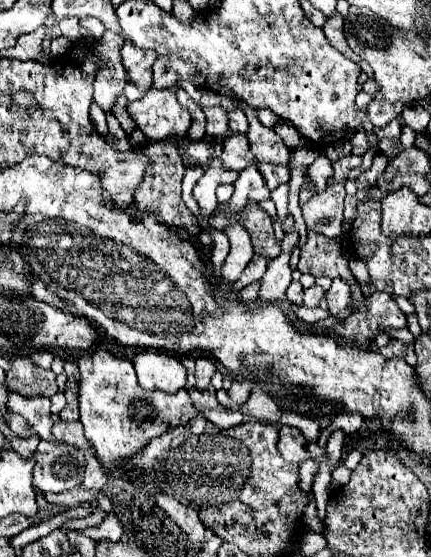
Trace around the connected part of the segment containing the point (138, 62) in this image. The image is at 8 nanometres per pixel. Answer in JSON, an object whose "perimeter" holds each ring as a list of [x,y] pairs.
{"perimeter":[[[126,41],[120,55],[122,65],[128,71],[128,79],[142,91],[148,91],[152,87],[152,61],[156,61],[156,53]]]}

